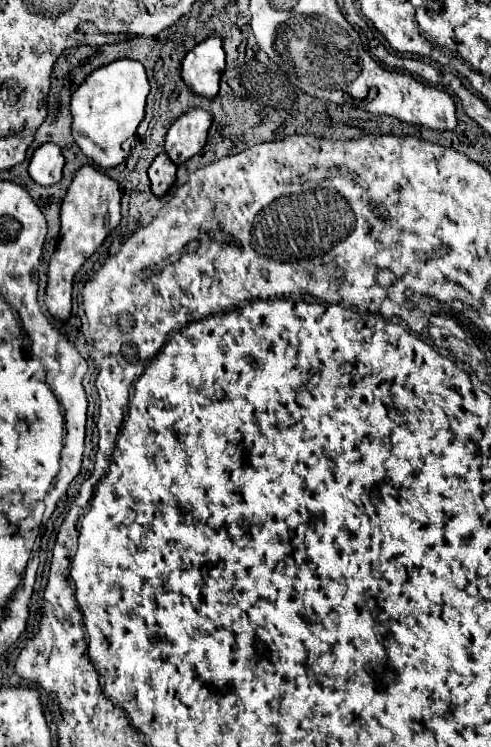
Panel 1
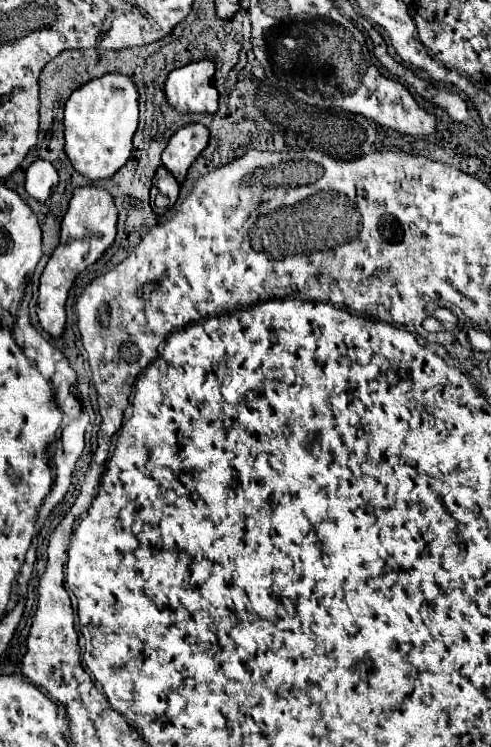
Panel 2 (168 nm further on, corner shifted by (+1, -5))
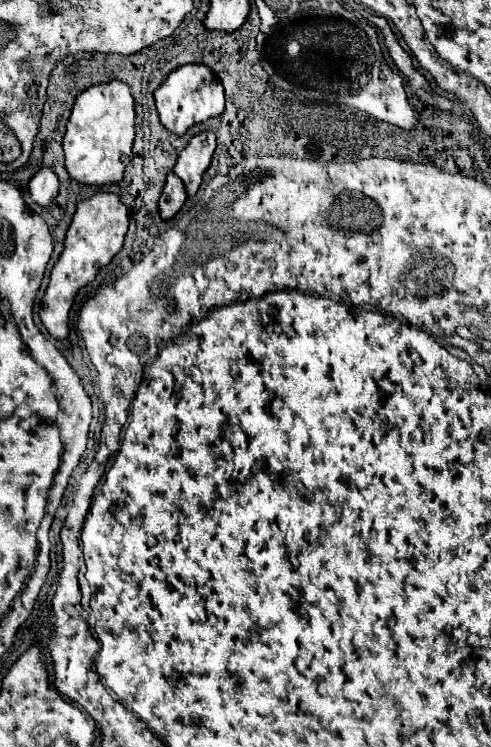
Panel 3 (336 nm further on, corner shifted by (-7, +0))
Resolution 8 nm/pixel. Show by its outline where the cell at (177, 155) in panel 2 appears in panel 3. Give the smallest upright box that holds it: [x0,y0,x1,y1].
[174,132,216,196]

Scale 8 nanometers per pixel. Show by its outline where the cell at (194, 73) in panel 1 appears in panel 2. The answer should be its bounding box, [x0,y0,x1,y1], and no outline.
[166,59,218,113]

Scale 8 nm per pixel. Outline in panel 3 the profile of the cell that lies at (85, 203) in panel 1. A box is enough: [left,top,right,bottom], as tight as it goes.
[40,192,130,340]

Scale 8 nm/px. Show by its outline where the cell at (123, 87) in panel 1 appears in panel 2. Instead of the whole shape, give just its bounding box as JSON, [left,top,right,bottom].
[64,73,138,181]

